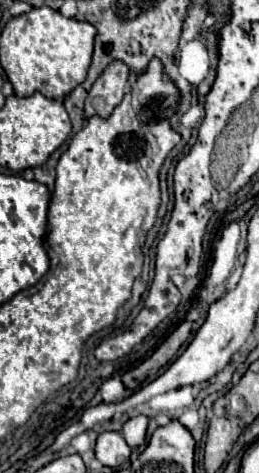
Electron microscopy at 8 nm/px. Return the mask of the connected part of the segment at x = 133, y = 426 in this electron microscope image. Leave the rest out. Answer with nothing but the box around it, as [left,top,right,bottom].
[121,415,149,447]

